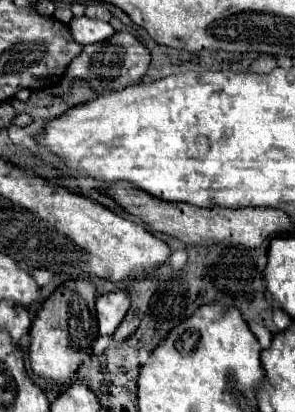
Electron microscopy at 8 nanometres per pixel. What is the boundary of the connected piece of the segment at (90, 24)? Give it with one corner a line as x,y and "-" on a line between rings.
72,18
70,20
70,30
76,42
80,44
94,44
94,42
102,42
106,38
110,38
114,34
114,28
104,22
104,20
94,20
94,18

